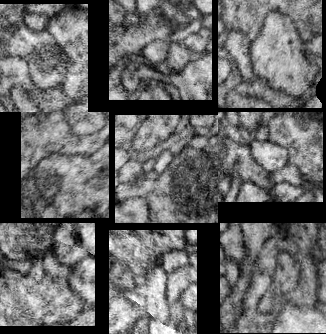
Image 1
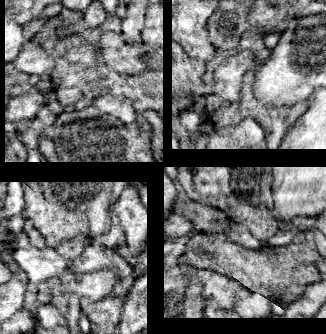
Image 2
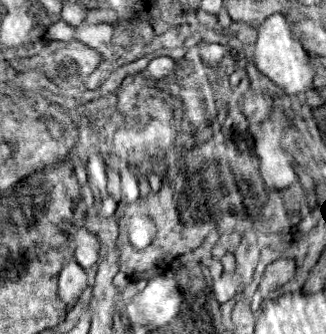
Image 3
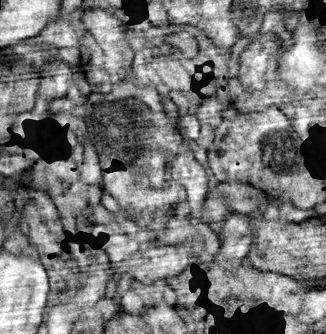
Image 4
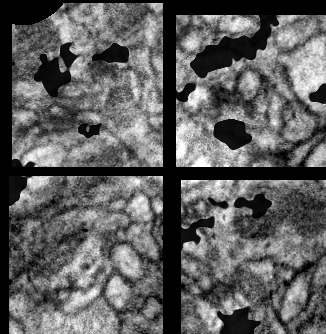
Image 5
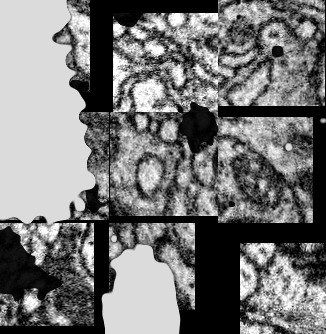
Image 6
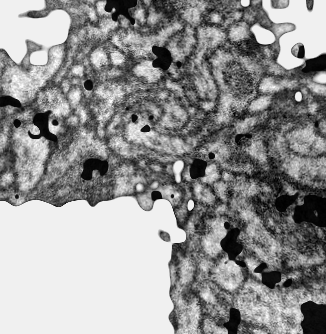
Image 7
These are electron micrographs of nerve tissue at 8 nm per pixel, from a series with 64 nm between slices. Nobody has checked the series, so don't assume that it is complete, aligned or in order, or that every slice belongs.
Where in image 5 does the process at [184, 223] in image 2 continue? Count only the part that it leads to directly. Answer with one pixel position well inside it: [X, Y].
[127, 261]

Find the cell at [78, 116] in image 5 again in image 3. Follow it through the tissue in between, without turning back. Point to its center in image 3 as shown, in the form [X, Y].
[66, 103]

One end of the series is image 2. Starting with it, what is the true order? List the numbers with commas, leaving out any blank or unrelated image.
2, 4, 1, 6, 3, 7, 5

